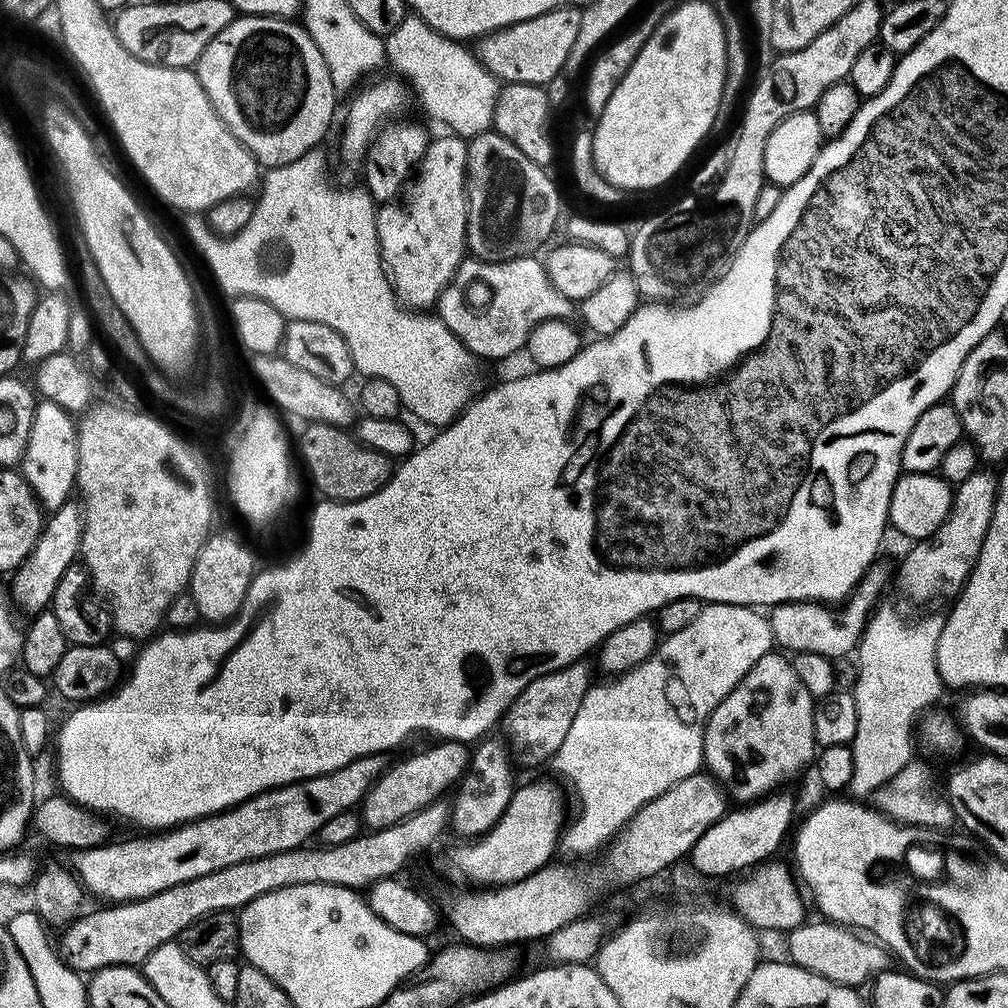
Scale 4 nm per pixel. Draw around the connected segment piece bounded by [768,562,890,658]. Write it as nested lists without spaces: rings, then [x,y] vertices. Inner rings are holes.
[[[876,562],[864,573],[852,595],[843,601],[841,608],[844,609],[837,616],[828,609],[831,607],[811,600],[796,600],[793,604],[775,605],[768,616],[773,641],[788,654],[809,652],[833,658],[844,656],[851,648],[853,651],[859,645],[864,628],[868,625],[868,618],[881,603],[880,595],[887,584],[890,584],[890,572],[887,572],[880,562]]]

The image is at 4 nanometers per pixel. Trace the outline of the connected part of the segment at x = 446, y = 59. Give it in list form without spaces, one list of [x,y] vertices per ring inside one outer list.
[[[415,14],[405,15],[402,22],[385,37],[384,54],[387,65],[393,73],[404,79],[412,89],[413,95],[418,96],[425,112],[434,120],[444,124],[454,136],[471,138],[489,131],[496,109],[496,99],[500,97],[501,81],[486,70],[475,51],[467,52],[465,45],[449,39],[441,32],[435,31],[424,19]]]

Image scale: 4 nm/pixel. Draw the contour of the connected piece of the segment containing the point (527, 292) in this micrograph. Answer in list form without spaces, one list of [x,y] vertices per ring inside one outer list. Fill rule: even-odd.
[[[532,254],[502,262],[465,258],[458,266],[454,278],[444,287],[439,300],[436,301],[434,308],[440,320],[481,361],[504,360],[507,356],[514,355],[519,348],[521,351],[527,345],[532,331],[542,322],[573,319],[573,300],[566,298],[566,294],[559,292],[558,286],[550,282],[548,271],[539,259],[535,260],[536,258]]]

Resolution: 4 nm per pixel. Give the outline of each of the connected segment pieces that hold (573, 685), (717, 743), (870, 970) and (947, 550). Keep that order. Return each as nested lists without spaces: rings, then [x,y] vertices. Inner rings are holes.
[[[587,659],[576,660],[570,666],[562,666],[562,670],[534,678],[508,708],[506,739],[517,765],[540,764],[543,760],[545,763],[556,755],[566,734],[570,734],[570,725],[574,722],[574,714],[578,714],[578,706],[582,706],[582,698],[586,698],[594,683],[592,668],[588,663]]]
[[[779,651],[767,652],[718,702],[704,727],[704,763],[703,767],[722,785],[725,793],[733,801],[751,802],[775,792],[787,780],[792,780],[804,767],[811,765],[818,755],[818,745],[814,738],[814,710],[816,705],[810,690],[802,686],[794,670],[791,659]]]
[[[816,918],[813,924],[811,922],[800,924],[796,929],[789,931],[786,938],[788,938],[787,959],[791,963],[835,984],[844,984],[847,988],[859,989],[860,984],[867,985],[873,977],[889,967],[889,953],[875,940],[865,938],[859,931],[823,918]]]
[[[977,470],[970,474],[970,478],[966,478],[966,482],[955,485],[952,505],[942,526],[938,526],[933,536],[915,541],[911,545],[912,549],[905,554],[900,569],[894,572],[894,584],[900,587],[906,599],[916,604],[928,604],[931,600],[959,596],[982,554],[982,542],[986,542],[990,518],[994,518],[997,491],[998,476],[992,470]]]

